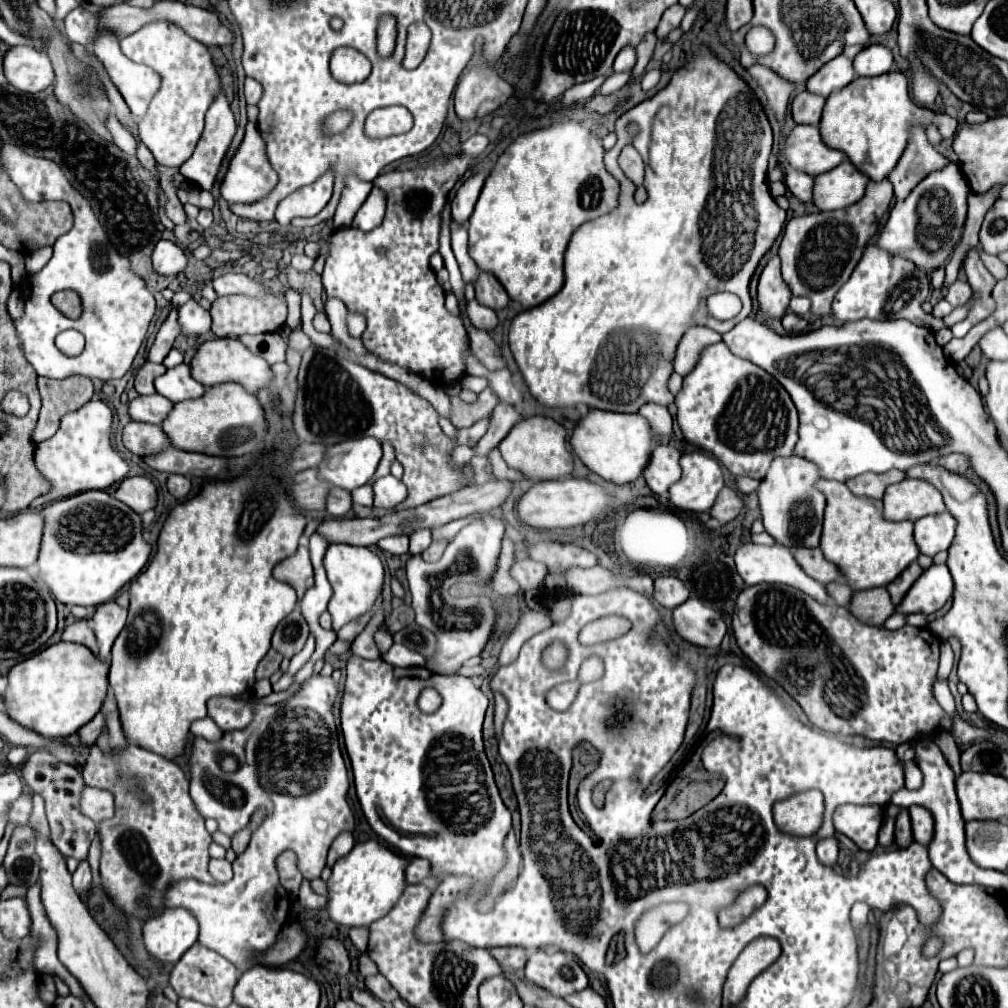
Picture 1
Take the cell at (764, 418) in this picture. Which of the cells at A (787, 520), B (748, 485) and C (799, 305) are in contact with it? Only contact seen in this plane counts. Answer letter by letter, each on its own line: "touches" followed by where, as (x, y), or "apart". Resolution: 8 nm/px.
A: touches (771, 461)
B: touches (748, 477)
C: apart

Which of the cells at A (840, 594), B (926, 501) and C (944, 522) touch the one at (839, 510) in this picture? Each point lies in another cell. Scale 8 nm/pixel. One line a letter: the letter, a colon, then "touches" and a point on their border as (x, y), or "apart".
A: touches (848, 584)
B: touches (889, 519)
C: touches (914, 539)

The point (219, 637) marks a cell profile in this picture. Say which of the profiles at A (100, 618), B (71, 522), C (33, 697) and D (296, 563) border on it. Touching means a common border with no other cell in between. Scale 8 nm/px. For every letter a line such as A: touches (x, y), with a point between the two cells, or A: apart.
A: touches (118, 634)
B: touches (142, 568)
C: touches (107, 676)
D: touches (285, 581)

